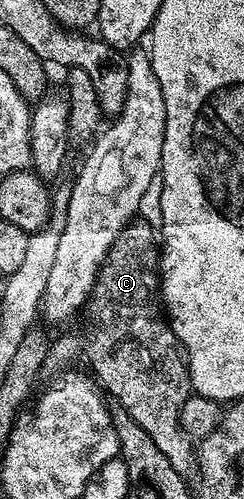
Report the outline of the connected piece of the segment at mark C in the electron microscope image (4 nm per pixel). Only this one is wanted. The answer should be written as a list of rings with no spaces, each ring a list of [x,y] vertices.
[[[132,221],[113,243],[109,257],[103,262],[95,286],[84,304],[86,333],[83,336],[83,352],[87,360],[89,356],[96,383],[110,397],[113,395],[117,399],[116,407],[127,410],[127,414],[135,418],[135,422],[151,436],[151,442],[159,446],[167,462],[171,462],[177,472],[189,474],[195,468],[195,444],[181,428],[183,402],[187,402],[191,395],[189,366],[184,351],[178,345],[177,336],[163,315],[163,304],[159,299],[159,261],[155,230],[145,221]]]

